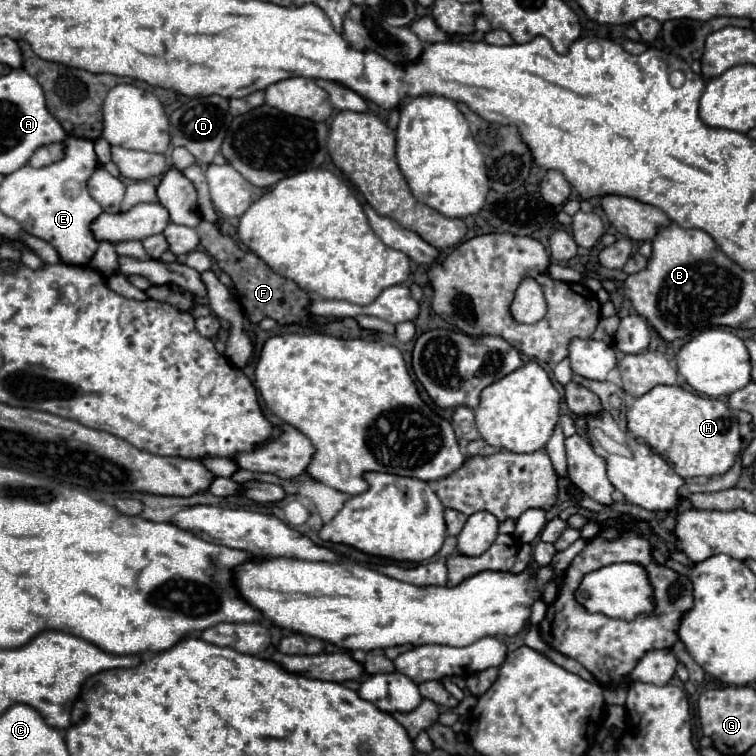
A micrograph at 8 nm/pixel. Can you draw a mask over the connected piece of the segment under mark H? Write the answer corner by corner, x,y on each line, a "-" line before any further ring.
654,386
634,400
626,418
628,432
634,438
644,440
682,478
720,476
732,468
742,450
738,418
734,412
716,398
698,396
680,386

